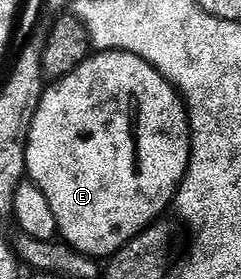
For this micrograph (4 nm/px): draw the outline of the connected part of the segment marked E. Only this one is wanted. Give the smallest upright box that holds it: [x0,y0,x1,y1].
[25,49,191,259]

